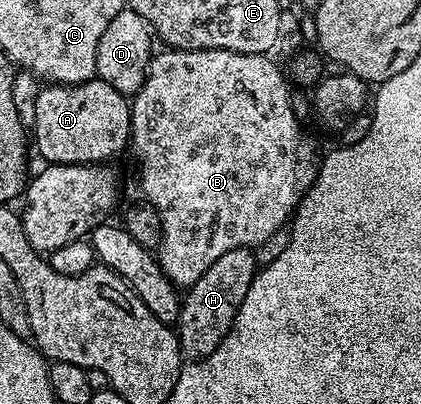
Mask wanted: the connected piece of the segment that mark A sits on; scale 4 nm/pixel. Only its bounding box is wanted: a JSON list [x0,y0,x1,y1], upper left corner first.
[33,79,131,165]

